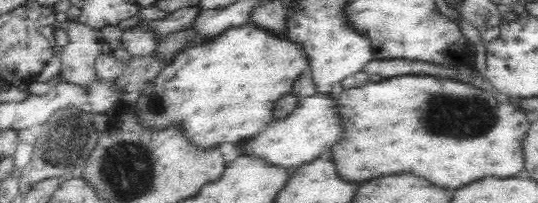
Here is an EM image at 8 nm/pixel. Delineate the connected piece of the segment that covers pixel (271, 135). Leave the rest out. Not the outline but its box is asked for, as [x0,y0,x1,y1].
[237,94,340,171]

